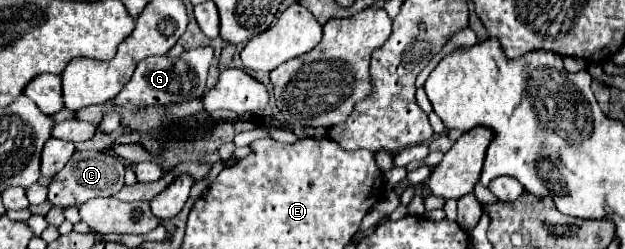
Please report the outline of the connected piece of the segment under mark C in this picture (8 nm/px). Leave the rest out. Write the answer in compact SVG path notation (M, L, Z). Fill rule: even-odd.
M76 151L70 163L52 179L48 187L48 201L58 207L78 207L94 197L112 197L124 187L124 165L114 153L102 151Z

